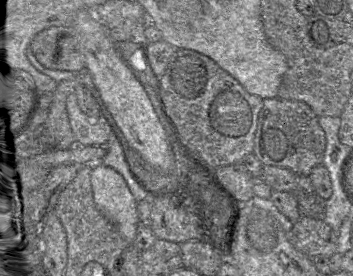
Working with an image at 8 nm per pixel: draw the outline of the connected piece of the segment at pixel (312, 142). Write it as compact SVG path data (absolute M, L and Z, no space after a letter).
M278 97L263 99L252 151L263 166L286 168L297 176L309 176L314 167L322 164L325 146L325 133L310 106Z

